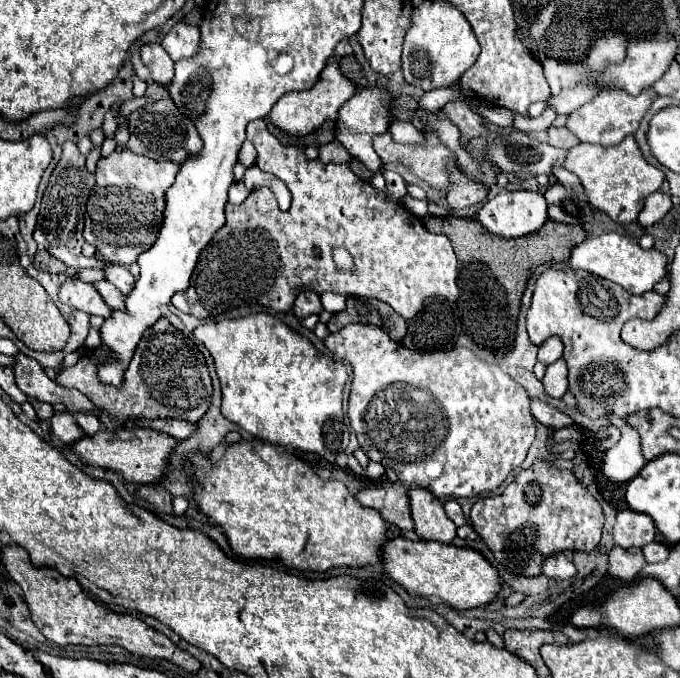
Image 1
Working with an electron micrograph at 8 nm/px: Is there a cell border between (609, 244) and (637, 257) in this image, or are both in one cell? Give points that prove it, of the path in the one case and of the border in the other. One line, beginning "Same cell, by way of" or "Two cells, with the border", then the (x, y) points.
Same cell, by way of (625, 259)

